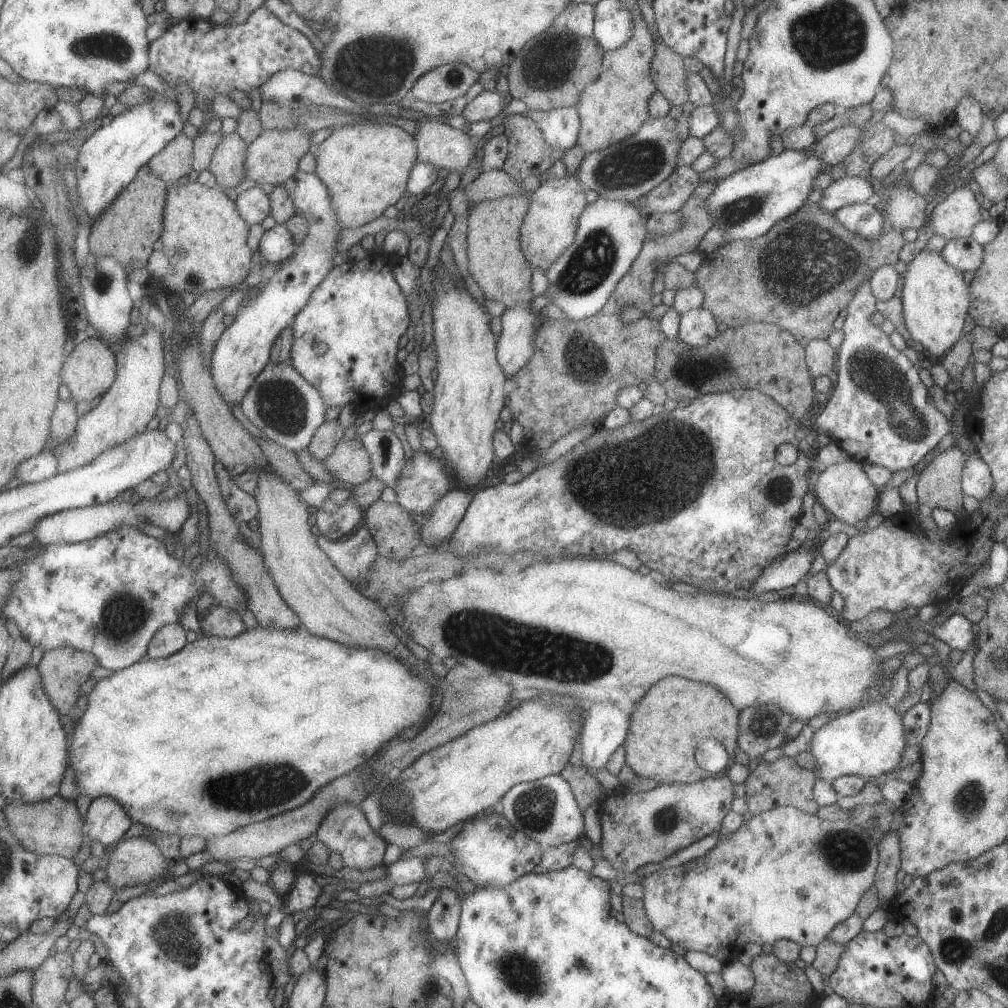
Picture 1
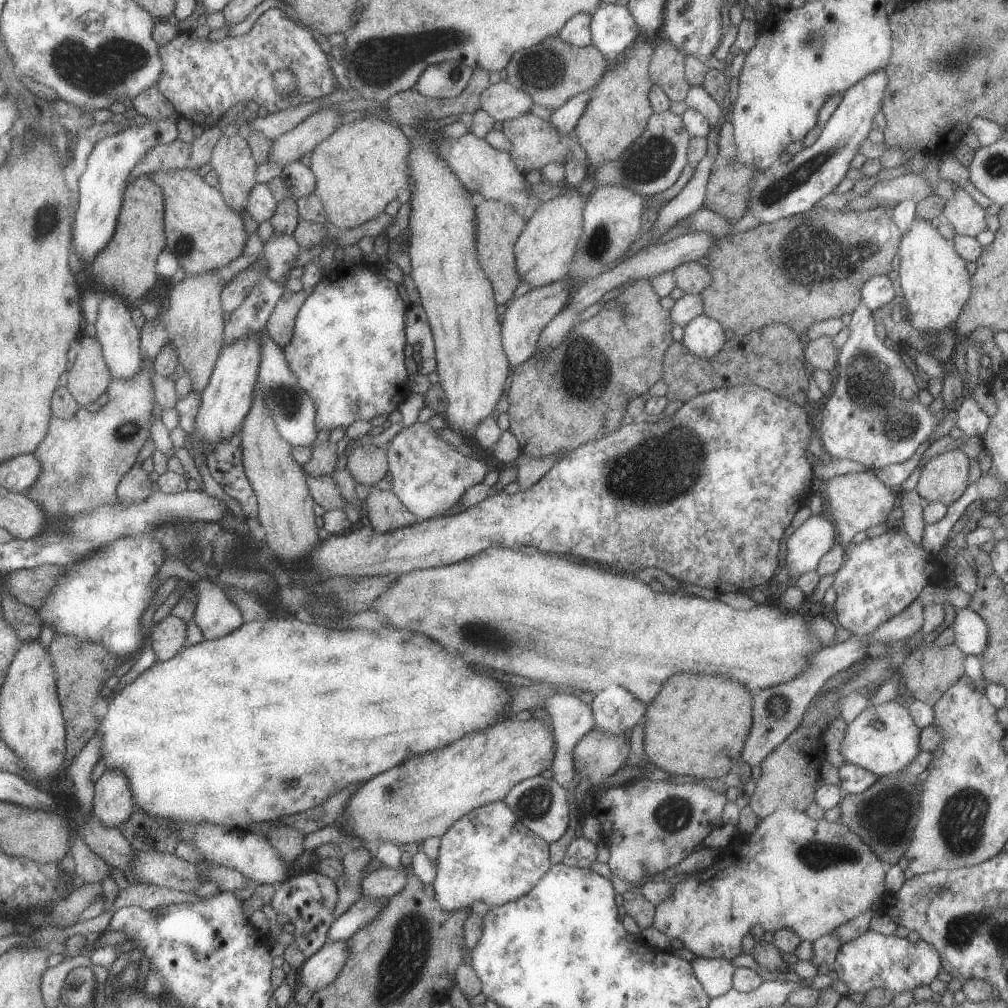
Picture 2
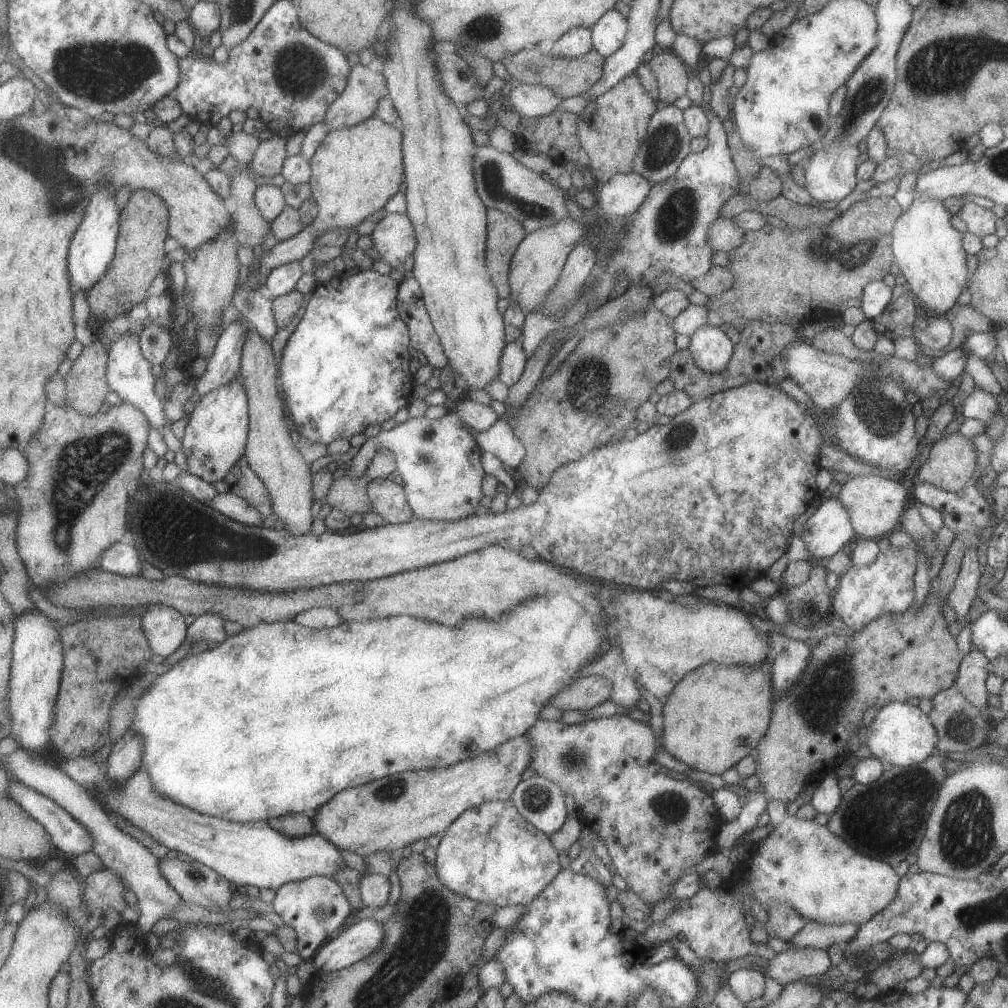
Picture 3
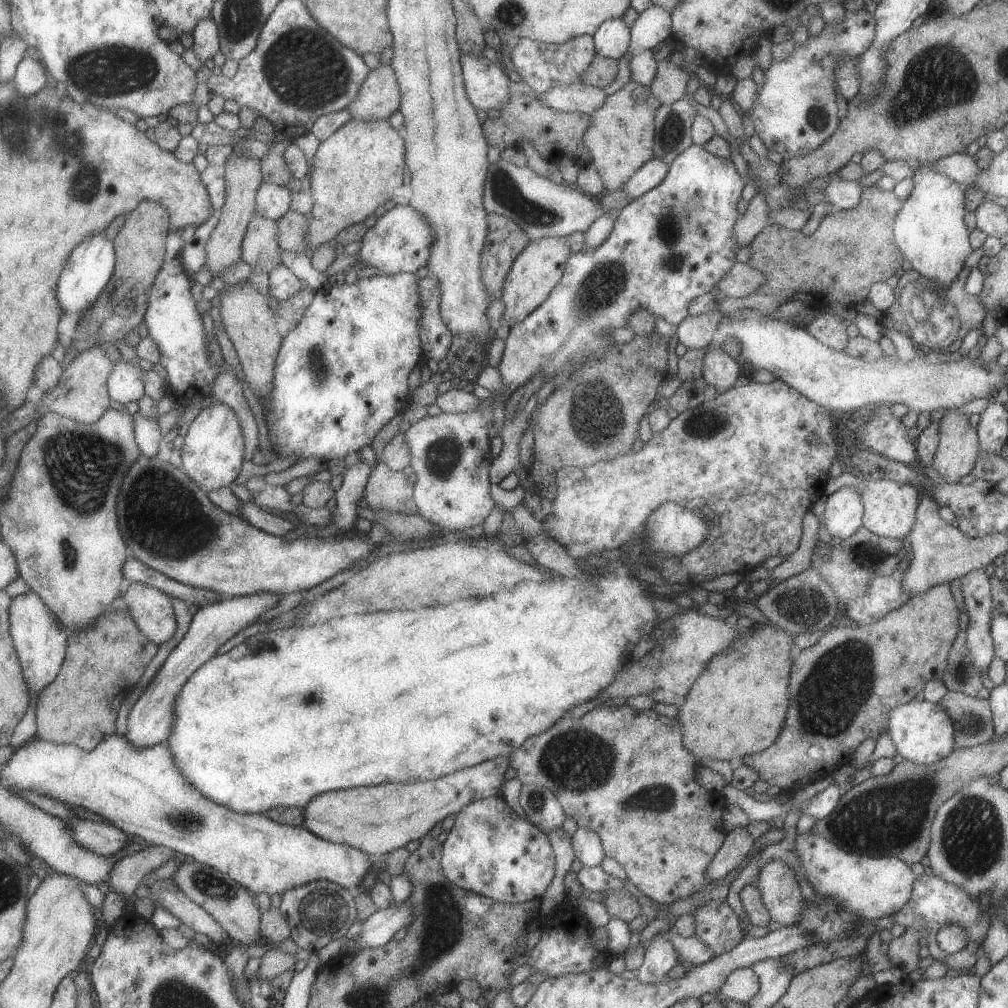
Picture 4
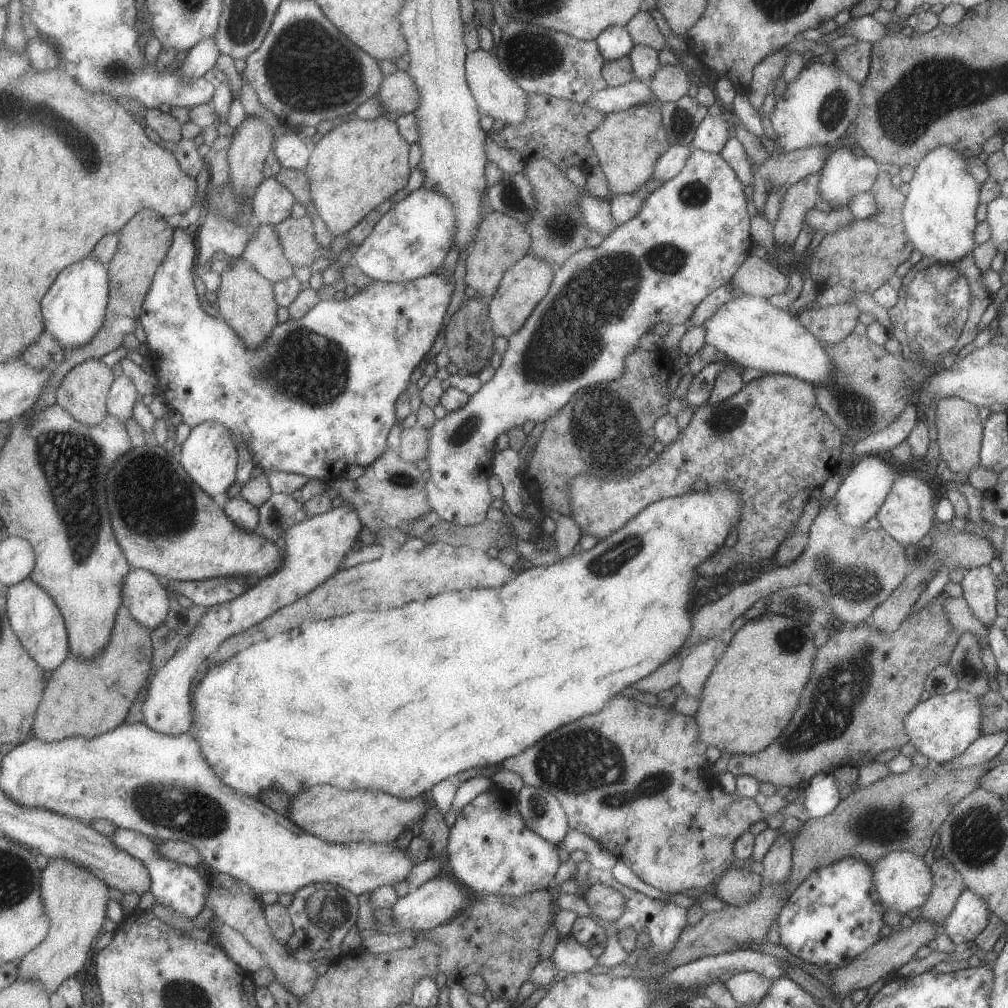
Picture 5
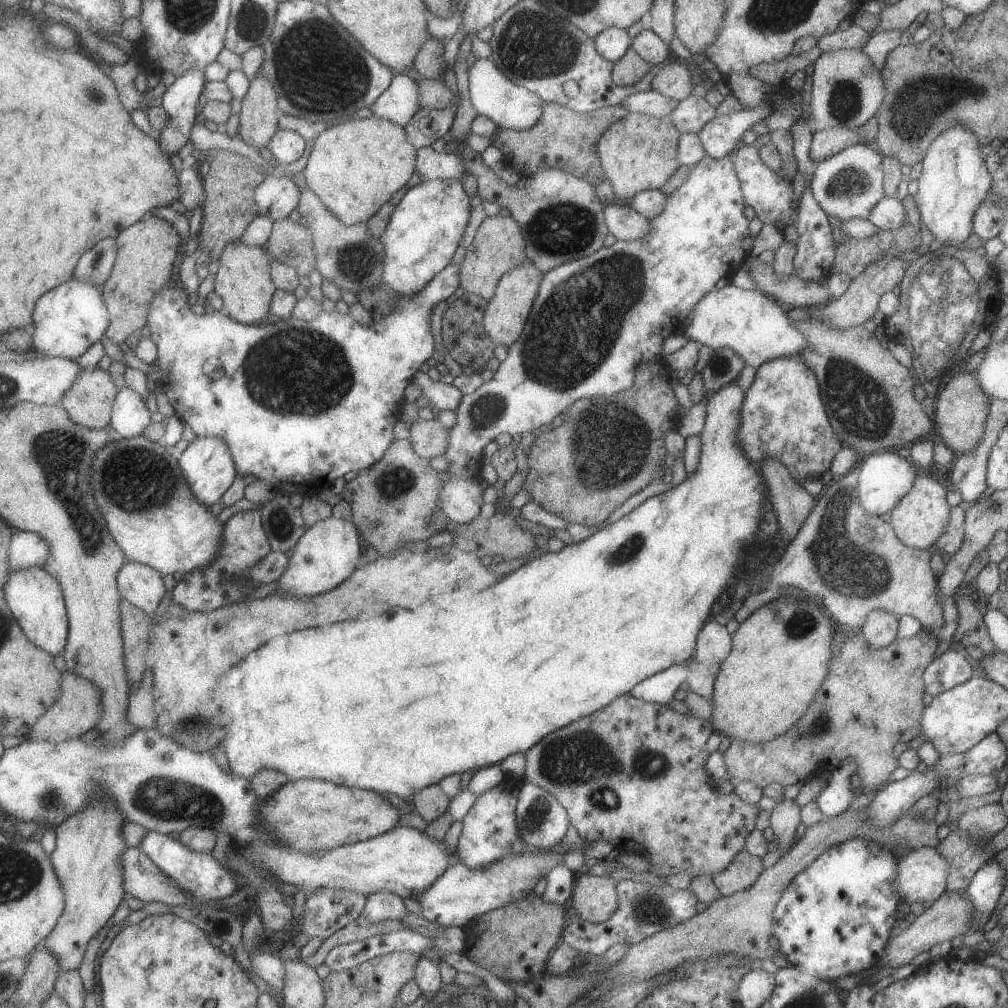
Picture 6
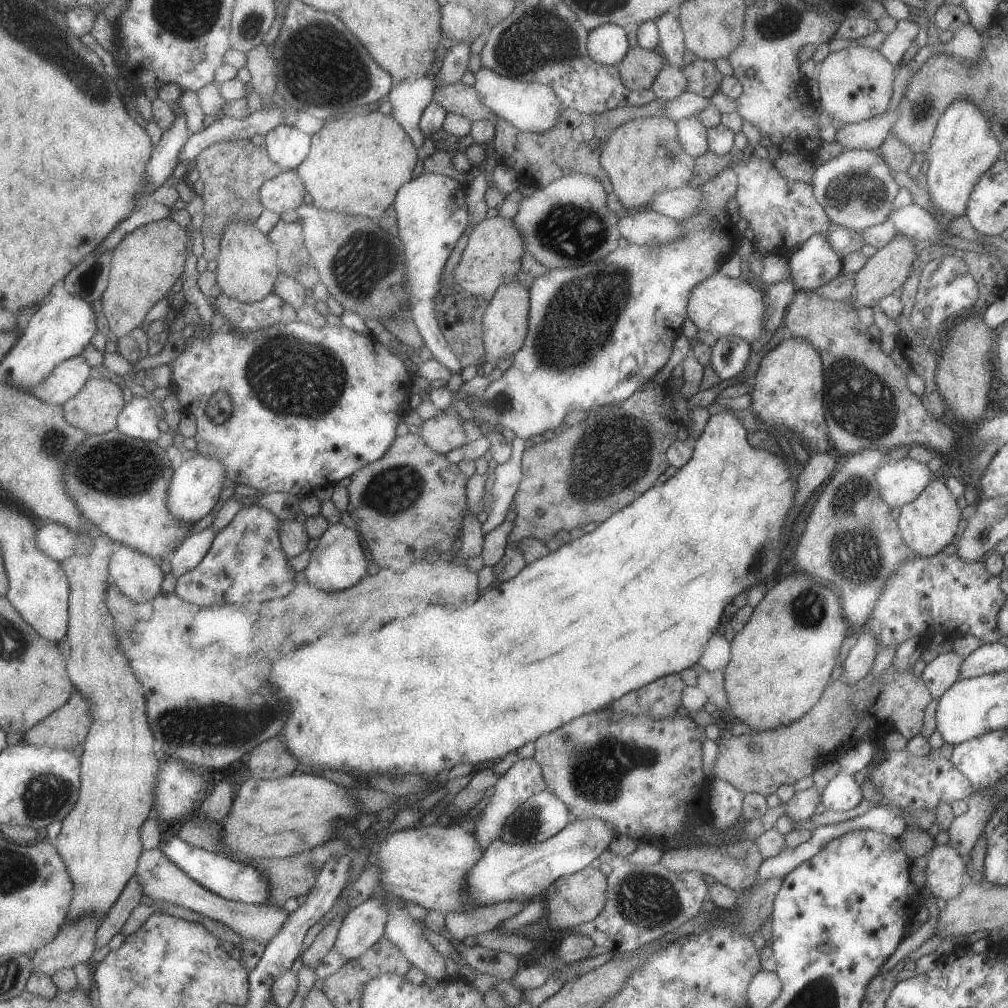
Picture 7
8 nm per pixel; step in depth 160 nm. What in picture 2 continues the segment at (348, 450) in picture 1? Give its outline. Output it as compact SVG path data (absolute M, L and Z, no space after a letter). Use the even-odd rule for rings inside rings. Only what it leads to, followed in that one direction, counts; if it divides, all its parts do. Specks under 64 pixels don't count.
M375 445L352 448L345 464L356 483L371 488L387 474L386 449Z

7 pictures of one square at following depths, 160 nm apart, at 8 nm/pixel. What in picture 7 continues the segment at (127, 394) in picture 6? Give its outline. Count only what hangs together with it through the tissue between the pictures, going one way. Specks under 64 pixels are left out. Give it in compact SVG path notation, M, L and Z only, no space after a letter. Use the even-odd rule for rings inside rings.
M133 395L119 414L118 430L133 439L155 442L160 433L157 422L153 404Z

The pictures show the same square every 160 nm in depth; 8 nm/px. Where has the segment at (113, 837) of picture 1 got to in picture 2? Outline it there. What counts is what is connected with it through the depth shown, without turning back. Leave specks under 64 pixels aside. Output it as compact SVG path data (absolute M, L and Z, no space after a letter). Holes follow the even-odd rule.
M106 769L96 782L93 812L110 827L130 820L135 809L131 781L121 769Z

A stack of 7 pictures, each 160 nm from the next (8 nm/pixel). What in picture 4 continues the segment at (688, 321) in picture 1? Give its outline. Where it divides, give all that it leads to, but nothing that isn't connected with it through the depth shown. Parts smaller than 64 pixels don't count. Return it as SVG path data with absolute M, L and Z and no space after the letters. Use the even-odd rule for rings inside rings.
M714 339L705 348L702 377L709 386L713 386L715 394L719 394L741 382L742 373L739 360L731 359L721 350L721 341Z

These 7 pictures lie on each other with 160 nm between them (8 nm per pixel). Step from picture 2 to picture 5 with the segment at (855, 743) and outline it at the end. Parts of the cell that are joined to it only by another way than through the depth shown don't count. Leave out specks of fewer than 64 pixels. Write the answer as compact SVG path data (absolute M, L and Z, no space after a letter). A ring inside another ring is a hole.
M955 690L945 695L933 695L919 702L903 718L903 730L909 738L909 744L937 765L951 762L962 754L975 738L981 735L981 704L979 697L965 690Z

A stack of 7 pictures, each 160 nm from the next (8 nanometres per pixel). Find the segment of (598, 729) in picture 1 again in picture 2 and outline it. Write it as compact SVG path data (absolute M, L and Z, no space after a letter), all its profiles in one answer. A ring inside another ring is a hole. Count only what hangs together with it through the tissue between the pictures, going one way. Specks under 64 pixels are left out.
M611 685L594 694L590 702L594 727L616 735L642 722L646 705L622 686Z

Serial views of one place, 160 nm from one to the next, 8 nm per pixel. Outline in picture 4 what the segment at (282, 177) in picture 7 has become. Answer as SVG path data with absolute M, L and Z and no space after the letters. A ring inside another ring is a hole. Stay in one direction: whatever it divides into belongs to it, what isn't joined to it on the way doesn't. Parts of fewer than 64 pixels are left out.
M261 183L255 193L255 210L259 216L276 221L290 208L290 194L287 186Z

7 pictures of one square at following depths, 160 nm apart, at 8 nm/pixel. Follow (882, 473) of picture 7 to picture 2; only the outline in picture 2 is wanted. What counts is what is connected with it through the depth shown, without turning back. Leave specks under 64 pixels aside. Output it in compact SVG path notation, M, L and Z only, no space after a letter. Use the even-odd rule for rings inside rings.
M819 515L809 517L786 538L786 556L782 565L788 566L791 580L807 571L815 571L819 559L831 550L835 542L835 525Z

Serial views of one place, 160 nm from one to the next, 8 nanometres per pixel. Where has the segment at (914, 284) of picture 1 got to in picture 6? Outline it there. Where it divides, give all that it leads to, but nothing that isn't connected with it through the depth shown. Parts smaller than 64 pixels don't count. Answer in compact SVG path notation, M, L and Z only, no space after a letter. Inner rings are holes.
M953 124L943 130L925 152L914 202L921 224L939 246L949 244L959 247L972 232L973 214L985 200L993 182L985 168L982 149L971 130L965 130L961 124Z

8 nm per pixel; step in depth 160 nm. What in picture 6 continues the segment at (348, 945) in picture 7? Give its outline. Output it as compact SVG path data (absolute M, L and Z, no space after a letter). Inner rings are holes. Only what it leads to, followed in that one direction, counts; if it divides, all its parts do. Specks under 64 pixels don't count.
M378 891L366 896L366 902L360 914L363 914L367 922L399 921L399 918L403 918L408 911L399 896Z

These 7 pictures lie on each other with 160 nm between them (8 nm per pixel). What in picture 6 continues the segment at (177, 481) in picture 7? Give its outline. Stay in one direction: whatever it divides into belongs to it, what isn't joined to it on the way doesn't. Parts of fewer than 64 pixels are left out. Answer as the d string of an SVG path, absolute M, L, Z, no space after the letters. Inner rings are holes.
M217 436L196 437L193 442L189 442L181 454L178 464L182 468L183 475L186 476L186 484L189 484L189 489L195 498L199 502L203 502L205 506L218 502L236 476L231 454L225 446L225 442L219 440Z

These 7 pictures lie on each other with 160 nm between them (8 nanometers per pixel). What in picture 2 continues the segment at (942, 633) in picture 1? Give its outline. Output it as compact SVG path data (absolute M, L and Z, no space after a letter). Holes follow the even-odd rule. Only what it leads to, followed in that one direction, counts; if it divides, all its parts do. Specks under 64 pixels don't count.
M967 606L964 609L955 608L954 613L952 620L954 645L964 655L973 654L980 658L988 639L985 621Z

